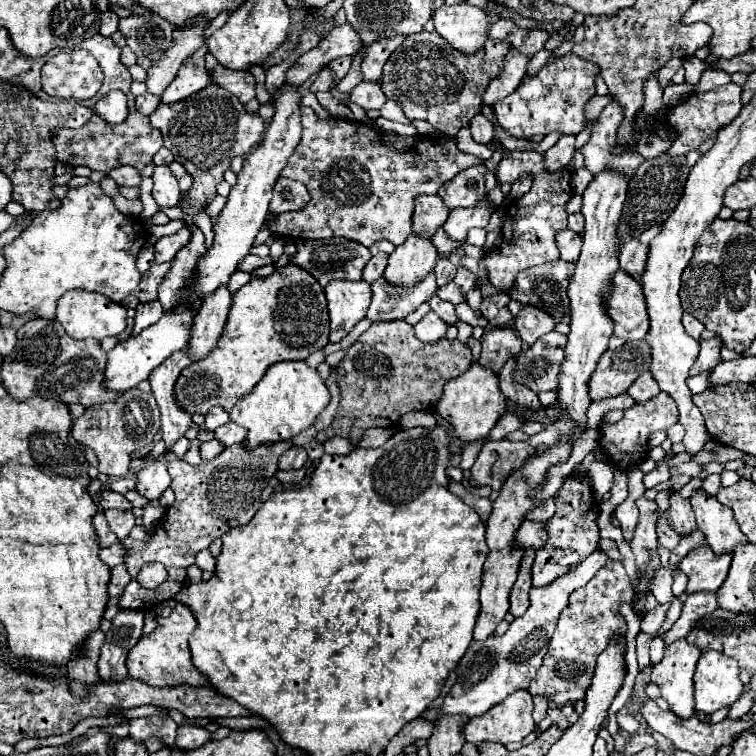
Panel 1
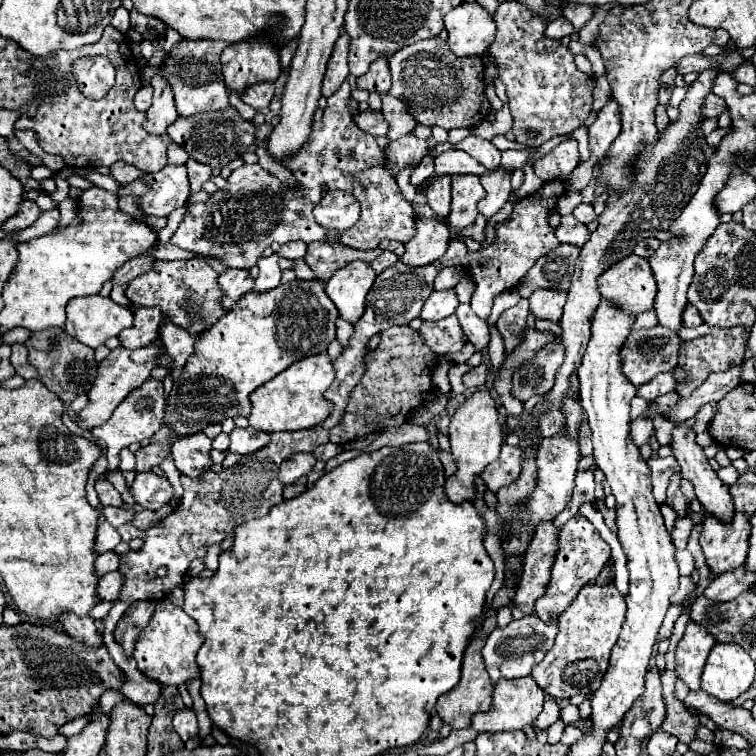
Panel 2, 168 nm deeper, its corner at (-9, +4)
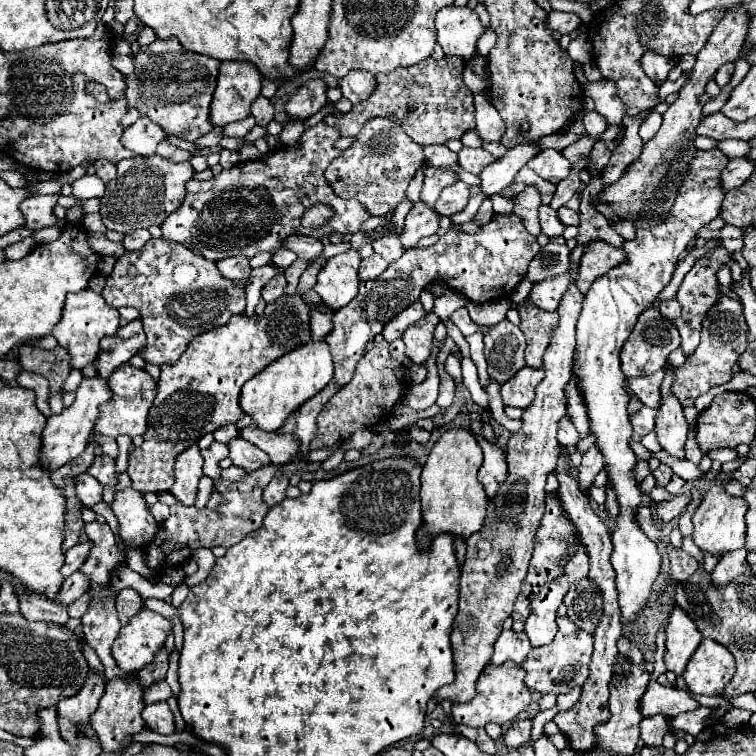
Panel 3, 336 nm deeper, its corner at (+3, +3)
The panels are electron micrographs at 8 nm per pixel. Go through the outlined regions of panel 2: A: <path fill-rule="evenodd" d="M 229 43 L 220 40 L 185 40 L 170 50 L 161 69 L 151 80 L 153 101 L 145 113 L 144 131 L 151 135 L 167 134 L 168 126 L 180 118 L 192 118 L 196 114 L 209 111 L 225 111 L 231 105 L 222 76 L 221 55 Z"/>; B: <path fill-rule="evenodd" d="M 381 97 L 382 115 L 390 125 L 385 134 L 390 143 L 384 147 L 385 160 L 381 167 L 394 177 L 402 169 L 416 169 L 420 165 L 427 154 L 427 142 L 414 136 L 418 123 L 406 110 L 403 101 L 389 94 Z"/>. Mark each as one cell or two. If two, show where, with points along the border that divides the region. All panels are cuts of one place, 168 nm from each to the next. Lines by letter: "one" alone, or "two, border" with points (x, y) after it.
A: two, border (161, 68), (160, 77), (170, 88), (175, 110), (179, 115)
B: one

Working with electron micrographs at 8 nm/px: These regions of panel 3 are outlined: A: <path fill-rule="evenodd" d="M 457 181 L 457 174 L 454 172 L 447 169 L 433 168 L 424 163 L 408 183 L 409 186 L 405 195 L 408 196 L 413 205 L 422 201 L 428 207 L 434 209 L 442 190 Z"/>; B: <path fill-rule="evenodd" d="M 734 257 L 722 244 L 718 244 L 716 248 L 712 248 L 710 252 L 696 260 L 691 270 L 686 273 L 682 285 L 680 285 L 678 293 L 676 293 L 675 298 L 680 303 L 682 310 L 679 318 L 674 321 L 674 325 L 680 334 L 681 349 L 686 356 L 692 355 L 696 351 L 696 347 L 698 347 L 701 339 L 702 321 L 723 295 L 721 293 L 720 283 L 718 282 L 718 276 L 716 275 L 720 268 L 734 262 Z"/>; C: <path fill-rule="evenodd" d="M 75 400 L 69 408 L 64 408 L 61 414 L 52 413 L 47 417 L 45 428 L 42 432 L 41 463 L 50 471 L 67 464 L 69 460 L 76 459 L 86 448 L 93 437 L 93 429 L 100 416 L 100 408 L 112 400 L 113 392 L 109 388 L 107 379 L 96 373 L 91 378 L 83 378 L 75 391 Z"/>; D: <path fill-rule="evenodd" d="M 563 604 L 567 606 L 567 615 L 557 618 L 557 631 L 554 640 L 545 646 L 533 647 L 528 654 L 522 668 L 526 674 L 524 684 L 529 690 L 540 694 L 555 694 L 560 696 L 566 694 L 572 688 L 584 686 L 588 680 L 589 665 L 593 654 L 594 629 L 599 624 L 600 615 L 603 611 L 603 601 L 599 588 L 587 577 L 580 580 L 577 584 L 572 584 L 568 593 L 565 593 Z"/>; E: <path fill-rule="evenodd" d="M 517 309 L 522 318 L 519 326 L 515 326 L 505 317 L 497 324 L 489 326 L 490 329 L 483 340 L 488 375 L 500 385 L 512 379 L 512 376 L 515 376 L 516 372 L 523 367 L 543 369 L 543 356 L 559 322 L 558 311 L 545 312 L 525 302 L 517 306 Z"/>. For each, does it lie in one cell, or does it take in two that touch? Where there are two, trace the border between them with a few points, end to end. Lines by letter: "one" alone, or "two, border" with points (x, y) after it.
A: two, border (427, 165), (424, 170), (423, 186), (419, 192), (420, 200)
B: one
C: one
D: two, border (567, 614), (574, 623), (592, 633)
E: two, border (519, 326), (526, 344), (523, 352), (525, 366)

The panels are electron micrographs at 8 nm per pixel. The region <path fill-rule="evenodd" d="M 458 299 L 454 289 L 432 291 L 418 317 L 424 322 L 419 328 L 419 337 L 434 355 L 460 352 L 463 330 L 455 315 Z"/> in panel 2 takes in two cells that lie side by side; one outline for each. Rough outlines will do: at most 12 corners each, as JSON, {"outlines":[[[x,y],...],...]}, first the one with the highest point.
{"outlines":[[[454,289],[433,290],[418,317],[439,321],[455,314]],[[455,314],[422,323],[419,337],[436,356],[465,344]]]}

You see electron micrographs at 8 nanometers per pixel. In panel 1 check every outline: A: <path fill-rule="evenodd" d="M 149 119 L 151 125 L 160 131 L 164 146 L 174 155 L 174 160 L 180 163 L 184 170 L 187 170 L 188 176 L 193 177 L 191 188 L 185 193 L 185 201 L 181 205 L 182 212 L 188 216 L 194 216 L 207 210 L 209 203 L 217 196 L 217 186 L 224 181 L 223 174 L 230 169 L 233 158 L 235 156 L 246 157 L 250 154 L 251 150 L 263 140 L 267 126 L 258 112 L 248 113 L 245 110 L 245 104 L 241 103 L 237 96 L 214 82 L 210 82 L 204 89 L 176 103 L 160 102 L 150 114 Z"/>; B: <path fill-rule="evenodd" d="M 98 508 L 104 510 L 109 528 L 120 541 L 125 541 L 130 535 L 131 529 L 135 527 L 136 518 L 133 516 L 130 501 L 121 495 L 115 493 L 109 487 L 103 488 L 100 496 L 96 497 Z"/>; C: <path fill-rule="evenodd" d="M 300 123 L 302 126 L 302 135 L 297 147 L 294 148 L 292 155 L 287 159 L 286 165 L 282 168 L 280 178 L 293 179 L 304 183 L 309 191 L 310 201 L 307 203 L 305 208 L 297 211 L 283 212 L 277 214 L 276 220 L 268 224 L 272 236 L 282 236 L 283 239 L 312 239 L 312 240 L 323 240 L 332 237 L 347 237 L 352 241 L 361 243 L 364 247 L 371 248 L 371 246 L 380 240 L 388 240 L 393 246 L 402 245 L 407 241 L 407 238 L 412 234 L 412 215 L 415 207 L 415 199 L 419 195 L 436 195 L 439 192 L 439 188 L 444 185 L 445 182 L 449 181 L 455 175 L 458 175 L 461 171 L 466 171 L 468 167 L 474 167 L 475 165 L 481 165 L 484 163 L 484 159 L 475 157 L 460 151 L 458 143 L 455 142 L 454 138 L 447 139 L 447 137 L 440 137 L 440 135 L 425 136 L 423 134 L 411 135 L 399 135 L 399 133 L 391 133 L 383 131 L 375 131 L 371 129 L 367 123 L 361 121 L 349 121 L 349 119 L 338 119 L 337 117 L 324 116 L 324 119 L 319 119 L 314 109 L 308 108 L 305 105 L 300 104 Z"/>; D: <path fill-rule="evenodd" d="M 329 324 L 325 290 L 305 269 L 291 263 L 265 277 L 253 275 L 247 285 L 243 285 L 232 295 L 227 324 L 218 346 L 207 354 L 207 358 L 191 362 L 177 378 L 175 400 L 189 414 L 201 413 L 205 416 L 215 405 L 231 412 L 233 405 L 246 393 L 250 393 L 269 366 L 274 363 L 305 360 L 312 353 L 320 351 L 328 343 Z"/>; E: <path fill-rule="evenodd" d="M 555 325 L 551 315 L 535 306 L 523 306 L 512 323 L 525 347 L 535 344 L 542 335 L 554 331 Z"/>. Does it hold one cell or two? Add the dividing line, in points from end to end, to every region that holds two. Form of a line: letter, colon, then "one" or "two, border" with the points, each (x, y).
A: one
B: two, border (104, 510), (106, 508), (116, 508), (118, 510), (130, 511)
C: one
D: one
E: one

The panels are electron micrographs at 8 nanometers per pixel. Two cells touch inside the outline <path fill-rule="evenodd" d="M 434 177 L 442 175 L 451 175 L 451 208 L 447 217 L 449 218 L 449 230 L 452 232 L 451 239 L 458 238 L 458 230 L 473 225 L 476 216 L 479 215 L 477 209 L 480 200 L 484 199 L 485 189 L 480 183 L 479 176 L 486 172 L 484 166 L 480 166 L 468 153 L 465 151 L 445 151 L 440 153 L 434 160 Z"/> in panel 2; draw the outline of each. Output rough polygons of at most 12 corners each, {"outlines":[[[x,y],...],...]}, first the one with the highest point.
{"outlines":[[[445,151],[434,160],[434,177],[483,175],[465,151]],[[451,175],[451,239],[475,223],[485,189],[478,175]]]}

